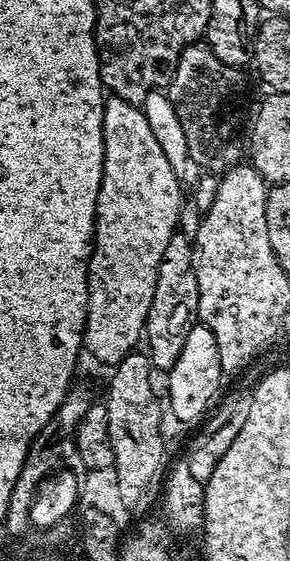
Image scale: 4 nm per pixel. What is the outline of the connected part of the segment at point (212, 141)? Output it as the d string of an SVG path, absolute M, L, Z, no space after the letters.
M205 41L192 43L181 50L181 56L175 65L175 73L167 86L167 94L175 109L175 117L179 117L179 125L183 125L183 134L187 137L190 164L194 168L202 167L199 168L202 172L224 173L229 168L238 166L240 159L237 158L243 155L242 148L240 151L236 141L233 140L232 129L224 123L224 119L225 106L228 105L232 95L240 93L241 86L245 83L245 73L240 67L232 67L219 61L219 57L215 57L215 53L211 53L211 49Z

